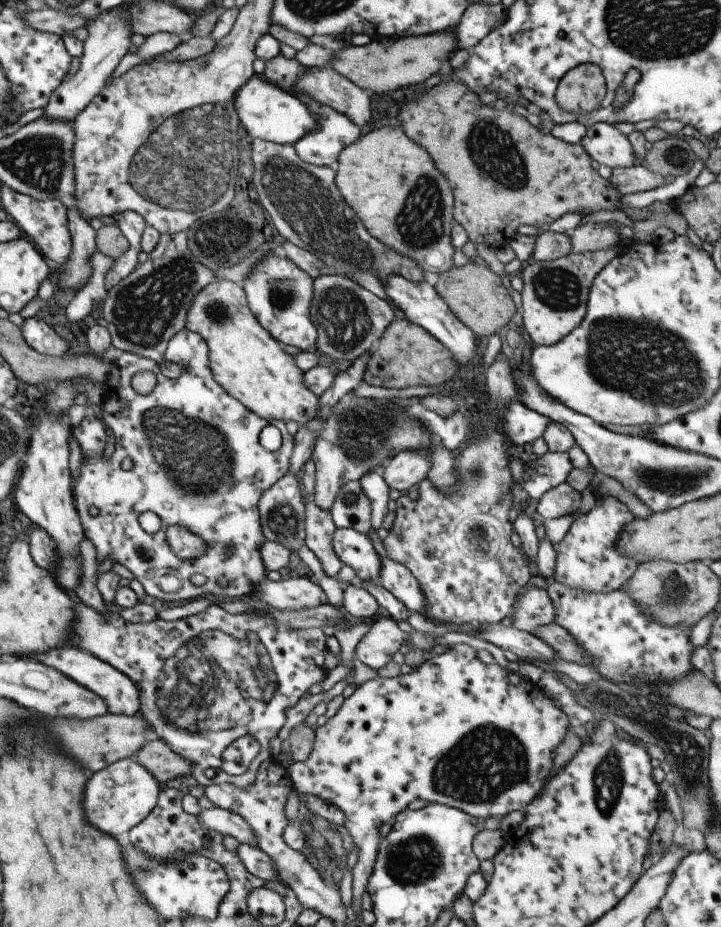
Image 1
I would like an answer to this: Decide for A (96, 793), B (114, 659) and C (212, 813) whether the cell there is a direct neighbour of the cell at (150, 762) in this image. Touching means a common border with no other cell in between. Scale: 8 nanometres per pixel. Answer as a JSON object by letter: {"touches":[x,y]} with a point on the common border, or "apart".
{"A":{"touches":[145,769]},"B":{"touches":[175,753]},"C":"apart"}

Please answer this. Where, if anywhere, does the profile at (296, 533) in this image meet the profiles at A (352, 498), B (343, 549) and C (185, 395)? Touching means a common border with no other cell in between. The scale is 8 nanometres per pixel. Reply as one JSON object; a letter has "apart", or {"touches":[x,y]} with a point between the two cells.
{"A":"apart","B":"apart","C":{"touches":[257,503]}}

